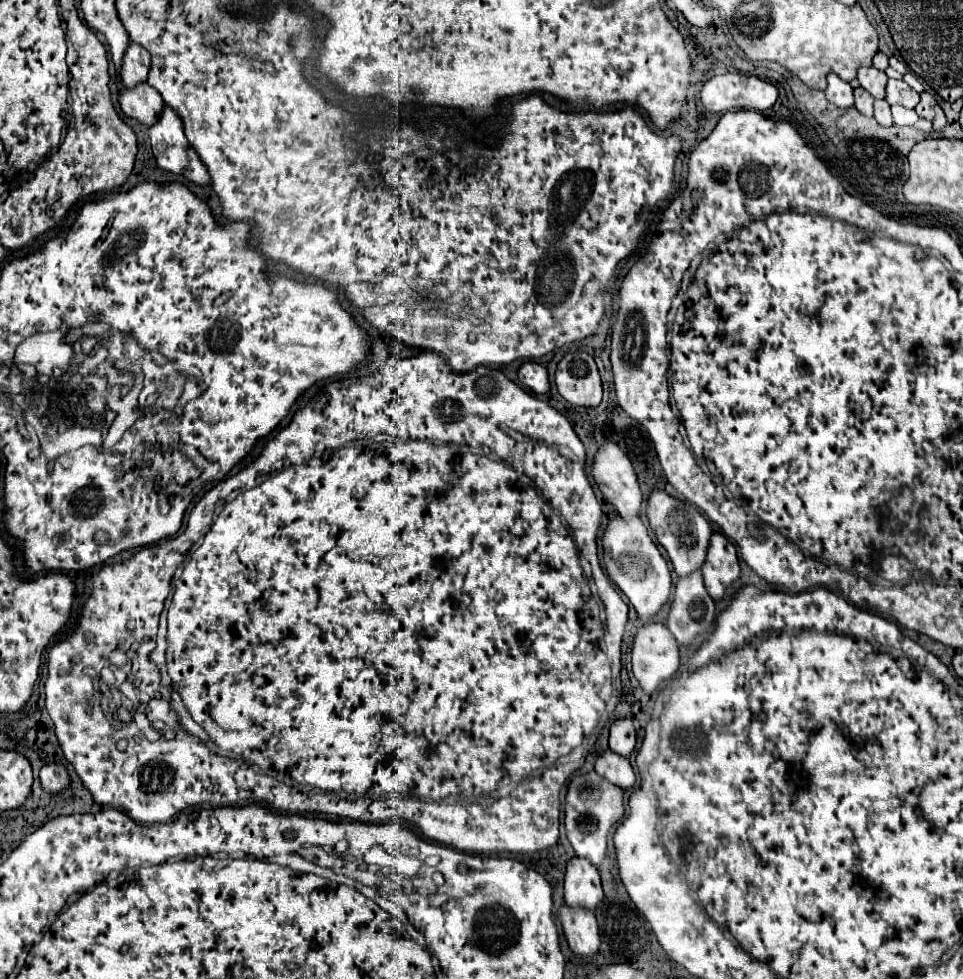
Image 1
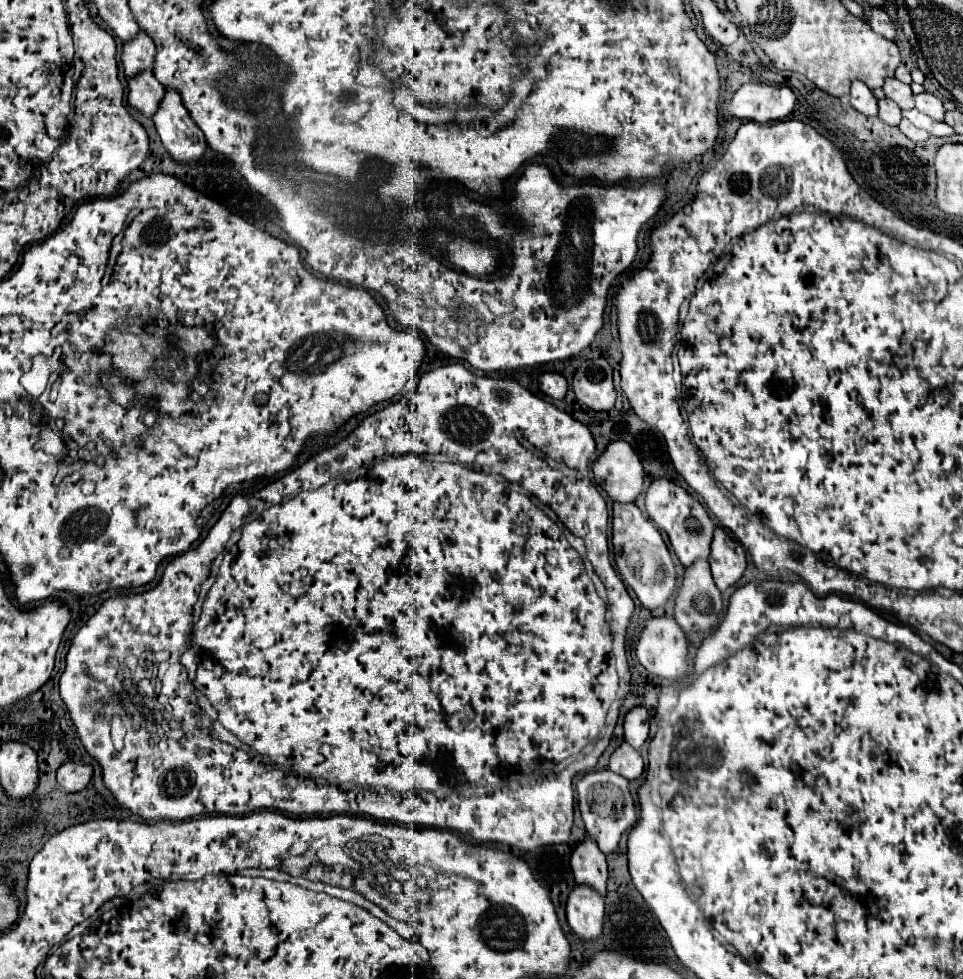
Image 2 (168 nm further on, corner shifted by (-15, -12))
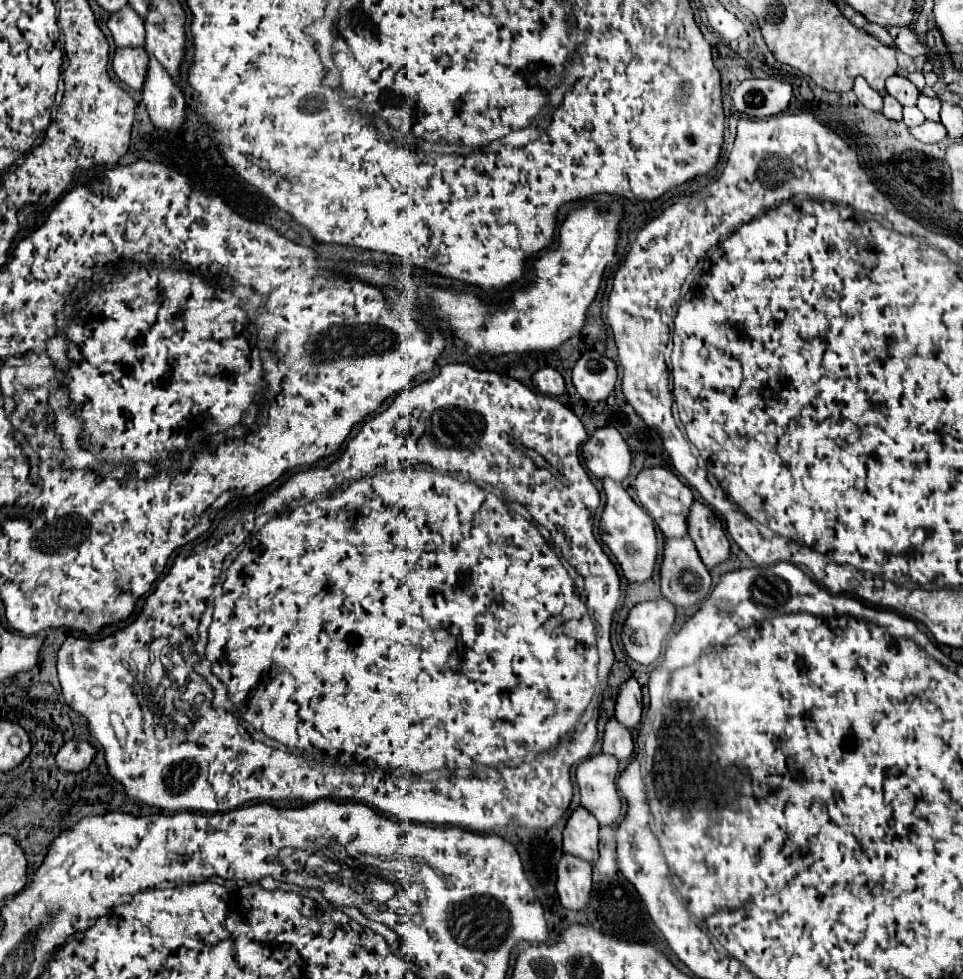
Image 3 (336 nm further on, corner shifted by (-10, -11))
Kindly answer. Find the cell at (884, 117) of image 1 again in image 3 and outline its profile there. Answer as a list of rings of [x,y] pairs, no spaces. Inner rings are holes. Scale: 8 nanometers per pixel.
[[[924,121],[920,127],[912,129],[912,135],[922,143],[940,143],[942,139],[946,139],[946,127],[942,123]]]

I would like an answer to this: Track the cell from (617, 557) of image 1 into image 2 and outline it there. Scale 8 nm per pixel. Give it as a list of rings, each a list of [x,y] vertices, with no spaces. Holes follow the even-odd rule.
[[[615,504],[613,508],[613,552],[623,582],[637,594],[649,612],[661,610],[677,590],[677,572],[659,530],[643,516],[635,504]]]

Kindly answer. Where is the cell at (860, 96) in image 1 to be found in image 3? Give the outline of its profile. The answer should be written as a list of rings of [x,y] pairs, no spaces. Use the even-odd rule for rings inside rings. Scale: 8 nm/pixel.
[[[884,95],[884,109],[882,113],[892,119],[892,121],[902,121],[902,105],[892,97],[892,95]]]

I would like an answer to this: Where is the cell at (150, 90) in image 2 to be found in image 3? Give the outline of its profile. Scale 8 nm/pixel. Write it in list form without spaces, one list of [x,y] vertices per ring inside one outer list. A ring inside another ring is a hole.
[[[116,47],[116,53],[112,57],[112,69],[118,79],[124,81],[128,87],[134,87],[136,91],[142,89],[142,83],[146,79],[146,67],[148,53],[144,47]]]

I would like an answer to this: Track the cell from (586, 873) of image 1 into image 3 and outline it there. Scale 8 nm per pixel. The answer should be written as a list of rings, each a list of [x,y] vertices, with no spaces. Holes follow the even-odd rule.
[[[576,807],[564,827],[564,851],[586,861],[598,857],[598,821],[586,807]]]

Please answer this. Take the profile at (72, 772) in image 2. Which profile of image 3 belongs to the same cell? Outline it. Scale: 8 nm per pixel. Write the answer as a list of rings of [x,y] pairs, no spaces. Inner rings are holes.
[[[70,739],[60,747],[60,751],[56,755],[56,765],[62,771],[78,773],[90,765],[94,755],[96,755],[96,747],[90,741]]]

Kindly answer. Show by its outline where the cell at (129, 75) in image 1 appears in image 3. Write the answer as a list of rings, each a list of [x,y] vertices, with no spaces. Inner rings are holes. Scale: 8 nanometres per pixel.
[[[128,5],[112,13],[106,25],[118,47],[144,47],[144,21]]]

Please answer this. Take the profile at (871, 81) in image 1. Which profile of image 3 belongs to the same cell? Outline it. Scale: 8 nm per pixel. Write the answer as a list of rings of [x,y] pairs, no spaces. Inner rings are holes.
[[[892,75],[890,79],[886,79],[886,91],[896,97],[902,105],[916,105],[916,99],[920,95],[920,91],[916,89],[916,85],[900,75]]]

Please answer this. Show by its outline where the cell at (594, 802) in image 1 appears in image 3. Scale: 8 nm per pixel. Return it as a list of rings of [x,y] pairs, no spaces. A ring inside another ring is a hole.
[[[598,753],[582,761],[576,769],[576,781],[586,807],[600,825],[610,825],[620,815],[620,797],[616,791],[618,759],[608,753]]]

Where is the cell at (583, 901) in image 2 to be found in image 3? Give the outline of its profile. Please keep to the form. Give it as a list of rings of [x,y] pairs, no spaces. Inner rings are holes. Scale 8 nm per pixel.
[[[562,855],[558,861],[556,889],[566,909],[586,909],[592,891],[592,865],[574,855]]]

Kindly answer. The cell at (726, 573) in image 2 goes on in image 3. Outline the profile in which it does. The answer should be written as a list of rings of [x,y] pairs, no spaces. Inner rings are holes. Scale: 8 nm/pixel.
[[[694,501],[686,515],[686,525],[688,535],[696,543],[700,559],[708,569],[724,563],[730,557],[730,543],[724,535],[722,523],[708,505]]]

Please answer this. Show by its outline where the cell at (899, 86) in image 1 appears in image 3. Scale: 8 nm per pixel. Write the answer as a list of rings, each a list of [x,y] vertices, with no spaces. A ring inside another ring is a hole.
[[[918,97],[918,109],[924,113],[926,119],[930,121],[940,121],[940,101],[936,97]]]

